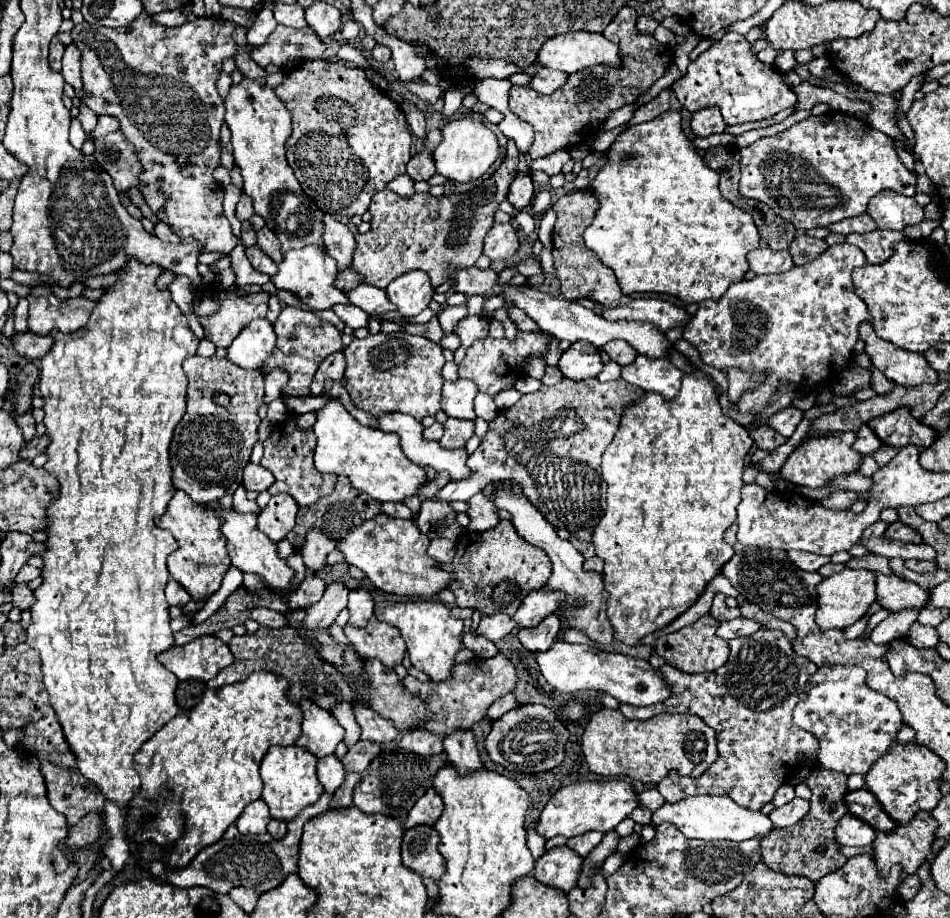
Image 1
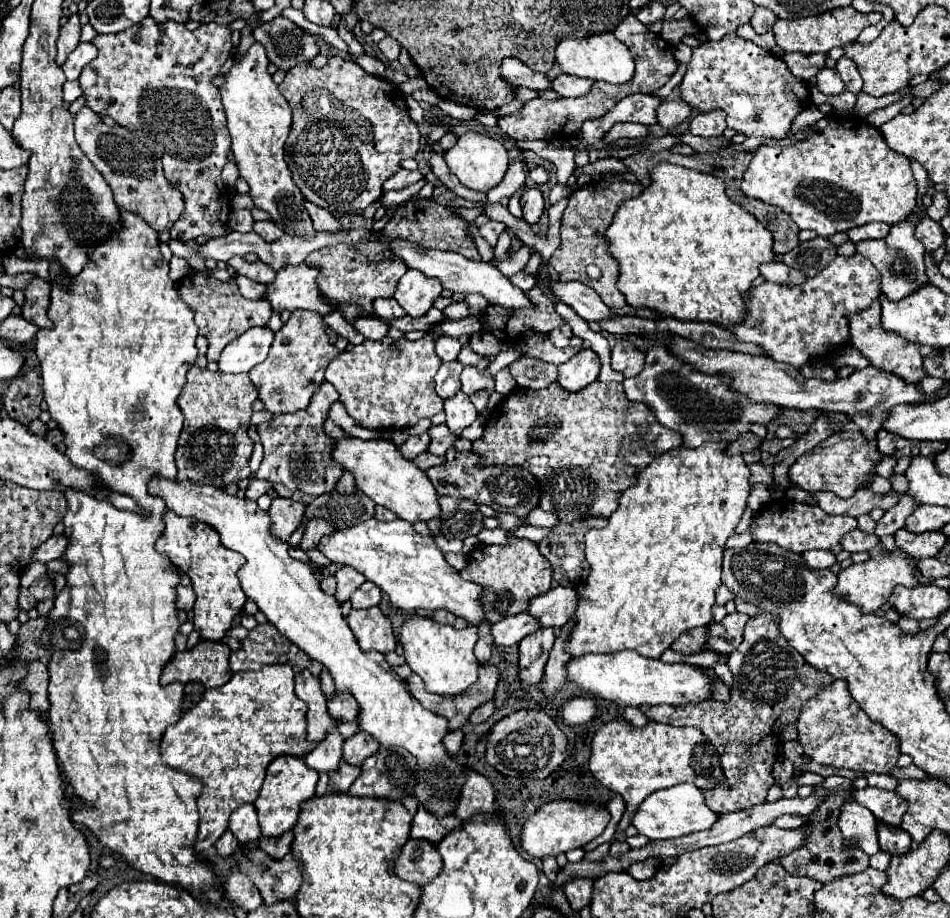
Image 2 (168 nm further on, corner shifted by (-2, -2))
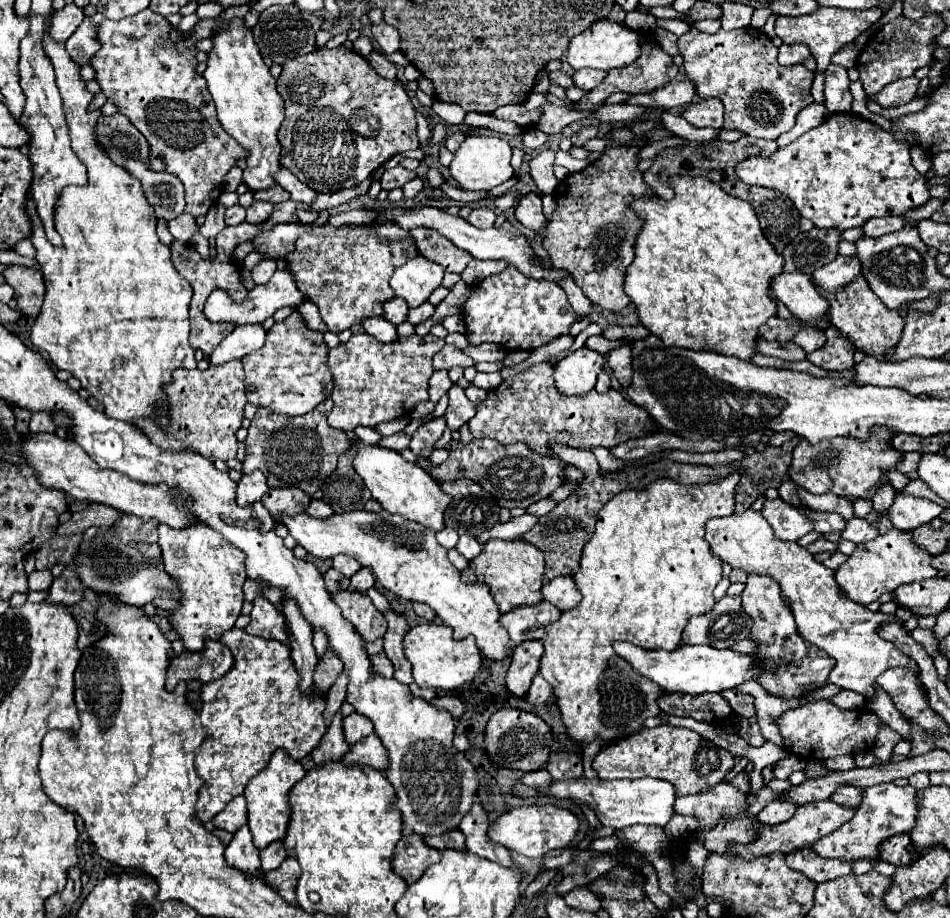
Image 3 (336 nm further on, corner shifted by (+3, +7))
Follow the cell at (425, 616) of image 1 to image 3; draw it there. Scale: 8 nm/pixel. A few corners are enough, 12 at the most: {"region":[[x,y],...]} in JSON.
{"region":[[444,624],[404,638],[420,688],[462,696],[482,656]]}

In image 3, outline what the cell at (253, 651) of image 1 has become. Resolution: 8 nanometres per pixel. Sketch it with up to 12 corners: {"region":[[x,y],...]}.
{"region":[[262,594],[254,598],[248,634],[288,644],[284,616]]}

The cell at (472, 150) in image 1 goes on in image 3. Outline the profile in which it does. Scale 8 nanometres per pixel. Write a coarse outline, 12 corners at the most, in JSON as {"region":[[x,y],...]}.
{"region":[[466,136],[450,174],[462,190],[514,176],[504,138]]}

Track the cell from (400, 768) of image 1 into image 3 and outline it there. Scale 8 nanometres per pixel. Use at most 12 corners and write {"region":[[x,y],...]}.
{"region":[[376,734],[354,744],[344,762],[372,766],[384,774],[386,748]]}

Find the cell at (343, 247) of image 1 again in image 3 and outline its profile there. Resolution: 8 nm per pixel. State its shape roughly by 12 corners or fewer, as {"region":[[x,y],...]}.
{"region":[[280,166],[274,182],[292,194],[292,200],[310,204],[316,192]]}

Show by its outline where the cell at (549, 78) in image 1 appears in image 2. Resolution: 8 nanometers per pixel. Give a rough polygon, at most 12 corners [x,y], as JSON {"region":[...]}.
{"region":[[557,75],[551,89],[561,97],[581,97],[591,79]]}

